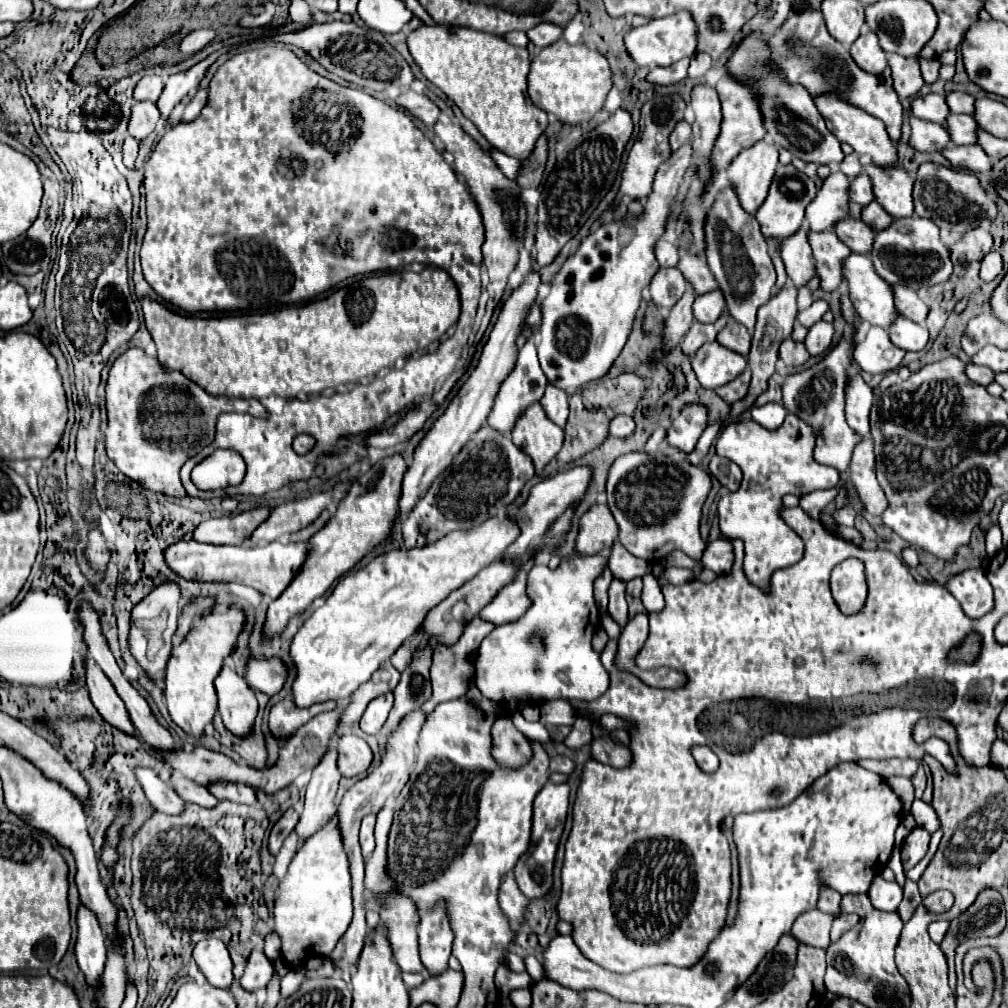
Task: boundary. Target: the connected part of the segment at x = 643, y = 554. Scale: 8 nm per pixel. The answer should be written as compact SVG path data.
M626 454L612 464L610 476L606 482L606 492L608 492L608 508L620 528L618 540L626 546L626 550L630 550L632 556L644 558L648 562L658 562L668 552L682 550L692 560L701 560L707 543L702 539L699 530L700 512L710 492L710 476L700 466L692 466L686 460L676 464L664 456L652 458L648 454Z

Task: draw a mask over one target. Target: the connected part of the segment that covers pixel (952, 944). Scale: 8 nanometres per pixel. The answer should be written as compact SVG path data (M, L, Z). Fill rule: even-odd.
M994 890L980 892L976 902L964 914L950 920L948 932L946 932L944 940L940 942L940 948L946 954L948 983L953 991L957 984L954 963L956 946L970 938L998 936L1004 930L1004 926L1006 926L1004 902L1002 902L1002 896Z

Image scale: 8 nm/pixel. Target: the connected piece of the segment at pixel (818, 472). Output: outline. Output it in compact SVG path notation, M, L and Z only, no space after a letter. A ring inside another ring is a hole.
M788 414L784 424L776 430L766 430L752 418L740 418L736 422L730 422L715 443L717 455L738 464L746 474L742 486L736 492L722 495L718 502L720 532L728 540L744 540L744 574L750 584L764 590L766 594L770 588L772 572L782 566L792 566L802 558L798 536L778 516L782 496L802 496L814 490L834 488L838 484L836 470L814 462L812 446L812 428L792 414Z

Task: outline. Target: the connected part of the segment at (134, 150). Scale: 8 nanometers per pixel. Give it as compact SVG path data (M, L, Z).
M126 136L126 140L124 140L124 164L128 168L134 168L136 156L138 156L138 140L132 136Z

